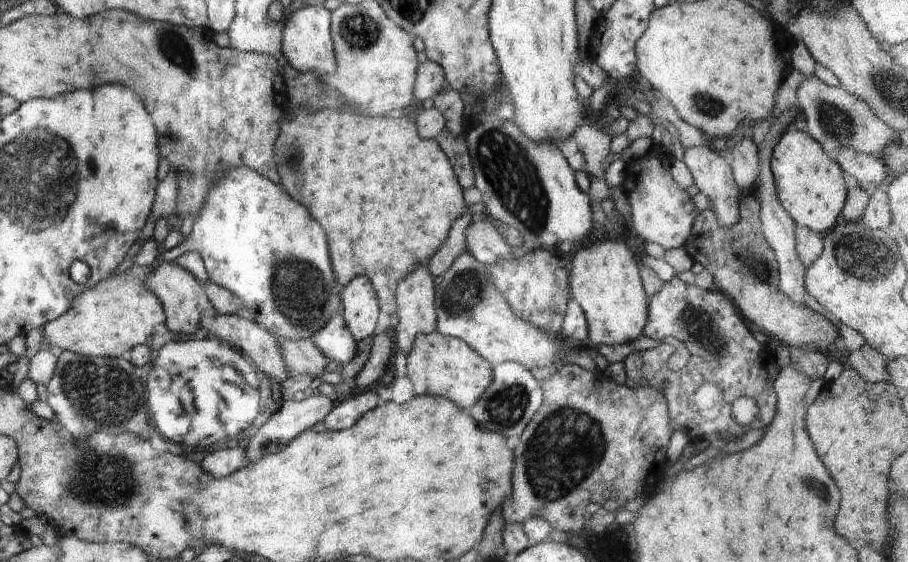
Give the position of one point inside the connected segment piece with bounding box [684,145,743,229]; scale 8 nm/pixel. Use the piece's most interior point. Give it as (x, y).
(712, 173)

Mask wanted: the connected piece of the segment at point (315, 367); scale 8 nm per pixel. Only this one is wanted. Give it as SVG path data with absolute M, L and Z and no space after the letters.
M278 337L277 339L288 372L294 375L308 374L313 378L320 377L323 374L328 360L318 350L312 339L288 340L284 337Z

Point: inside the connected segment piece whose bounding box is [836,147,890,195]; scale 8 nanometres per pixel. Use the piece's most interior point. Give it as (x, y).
(868, 172)

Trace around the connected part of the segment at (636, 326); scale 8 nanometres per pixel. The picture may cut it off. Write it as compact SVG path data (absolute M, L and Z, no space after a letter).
M594 232L589 246L582 247L573 257L569 278L571 296L584 312L588 340L592 344L628 344L643 334L644 326L648 322L648 298L640 278L638 262L634 260L634 254L623 240L615 241L607 238L605 232Z

